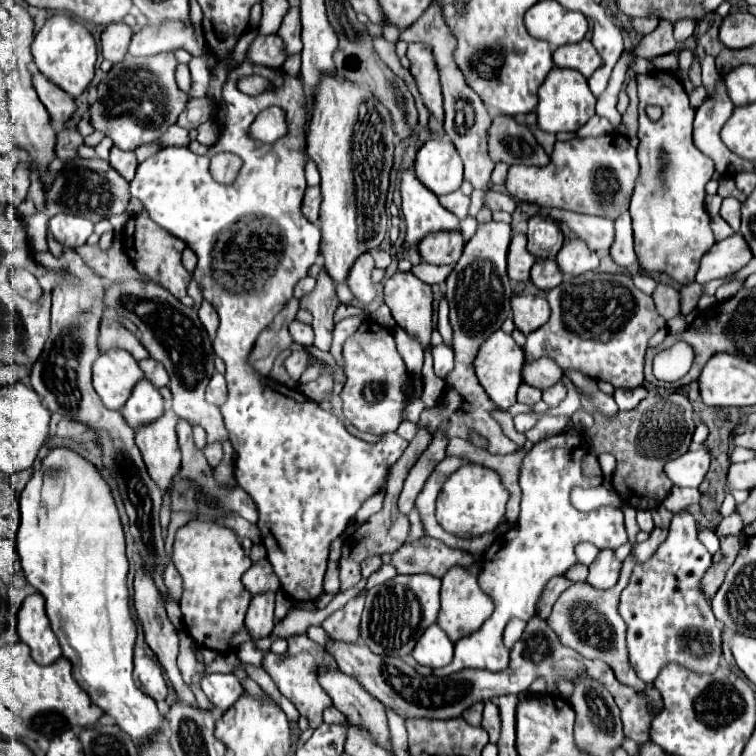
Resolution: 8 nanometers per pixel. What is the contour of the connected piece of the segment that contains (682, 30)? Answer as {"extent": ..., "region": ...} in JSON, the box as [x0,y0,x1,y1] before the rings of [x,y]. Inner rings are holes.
{"extent":[675,19,695,43],"region":[[[683,19],[683,21],[679,21],[677,25],[675,25],[675,41],[677,43],[683,43],[687,37],[691,37],[693,35],[693,29],[695,29],[695,23],[691,21],[691,19]]]}

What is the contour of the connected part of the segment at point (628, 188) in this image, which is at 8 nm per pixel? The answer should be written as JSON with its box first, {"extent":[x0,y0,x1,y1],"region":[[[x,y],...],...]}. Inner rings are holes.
{"extent":[507,133,639,221],"region":[[[607,133],[601,137],[575,137],[571,141],[557,141],[553,149],[553,157],[547,163],[547,167],[533,169],[527,165],[511,165],[507,173],[507,191],[511,193],[511,197],[517,197],[519,201],[535,203],[541,209],[559,207],[585,215],[603,215],[615,221],[621,213],[629,209],[629,201],[637,177],[639,177],[639,163],[637,163],[635,147],[629,143],[625,135]]]}

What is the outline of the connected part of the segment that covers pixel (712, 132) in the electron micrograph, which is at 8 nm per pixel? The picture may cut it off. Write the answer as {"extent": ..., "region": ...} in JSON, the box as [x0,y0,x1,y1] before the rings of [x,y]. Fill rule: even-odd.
{"extent":[693,83,741,175],"region":[[[717,83],[717,93],[713,97],[707,97],[705,103],[697,109],[693,123],[693,141],[697,149],[709,159],[713,159],[715,171],[721,175],[733,173],[737,169],[733,161],[741,161],[733,151],[725,147],[725,143],[719,137],[719,131],[731,117],[733,109],[735,107],[725,93],[725,85]]]}

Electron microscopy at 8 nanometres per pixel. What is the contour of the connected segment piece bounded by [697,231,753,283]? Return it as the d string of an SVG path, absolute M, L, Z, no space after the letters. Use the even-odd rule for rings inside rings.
M737 231L731 237L715 243L701 259L701 267L697 271L697 281L707 283L711 279L727 277L741 267L745 267L753 259L747 241Z

